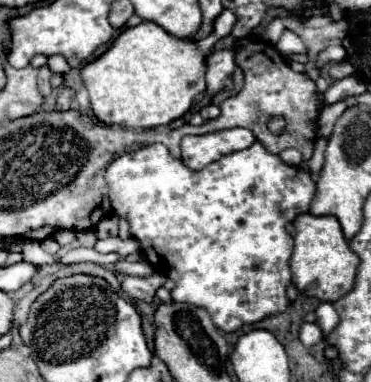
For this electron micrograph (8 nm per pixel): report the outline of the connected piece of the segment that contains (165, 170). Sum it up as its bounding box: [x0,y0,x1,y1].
[105,143,315,333]

